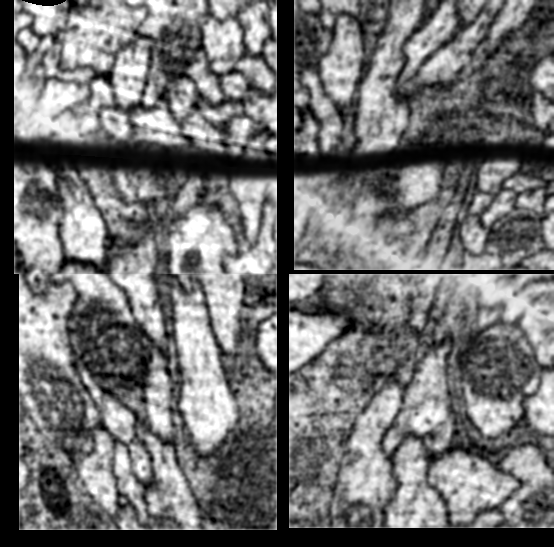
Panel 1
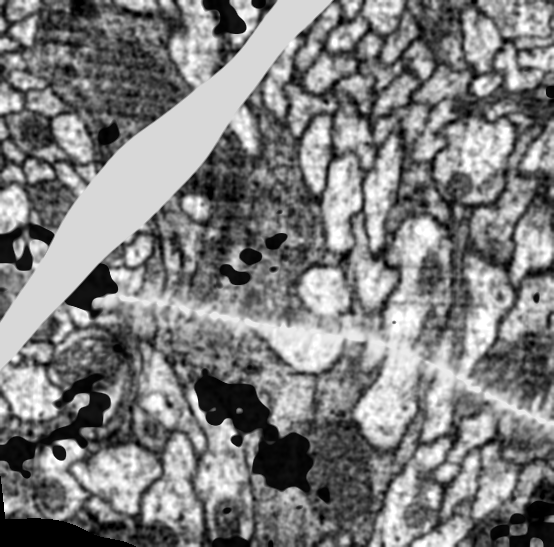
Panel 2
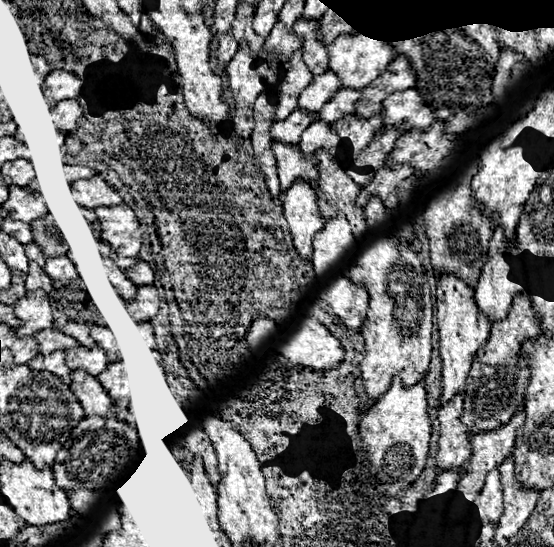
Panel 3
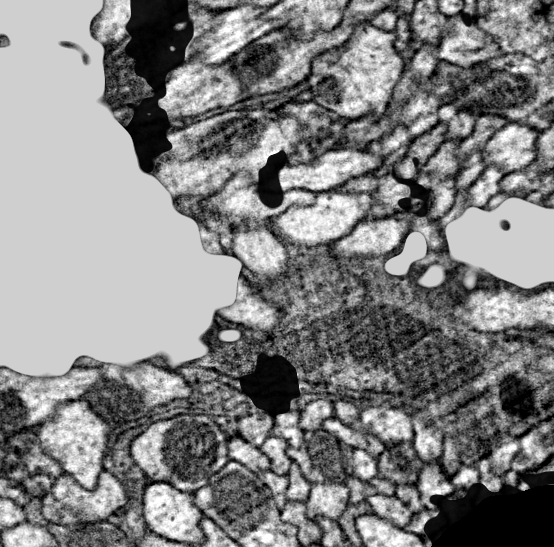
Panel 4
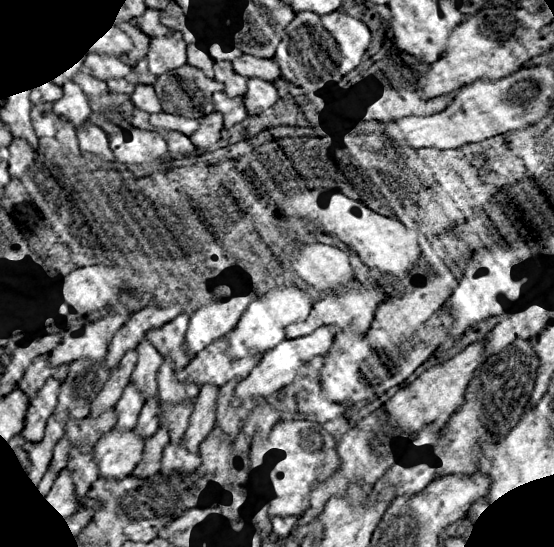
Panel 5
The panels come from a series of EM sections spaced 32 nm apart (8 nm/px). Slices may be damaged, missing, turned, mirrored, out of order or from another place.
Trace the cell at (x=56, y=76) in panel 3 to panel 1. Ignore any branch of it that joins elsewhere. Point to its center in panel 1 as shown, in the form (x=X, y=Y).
(x=546, y=76)

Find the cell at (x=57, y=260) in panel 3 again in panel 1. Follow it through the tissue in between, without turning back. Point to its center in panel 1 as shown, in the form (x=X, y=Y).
(x=534, y=200)

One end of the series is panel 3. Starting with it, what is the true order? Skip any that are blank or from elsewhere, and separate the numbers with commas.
3, 4, 5, 2, 1

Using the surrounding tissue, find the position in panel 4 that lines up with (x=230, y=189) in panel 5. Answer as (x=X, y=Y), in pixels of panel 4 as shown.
(x=316, y=353)

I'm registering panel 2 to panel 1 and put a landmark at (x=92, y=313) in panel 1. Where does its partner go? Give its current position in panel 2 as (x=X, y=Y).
(x=535, y=336)

